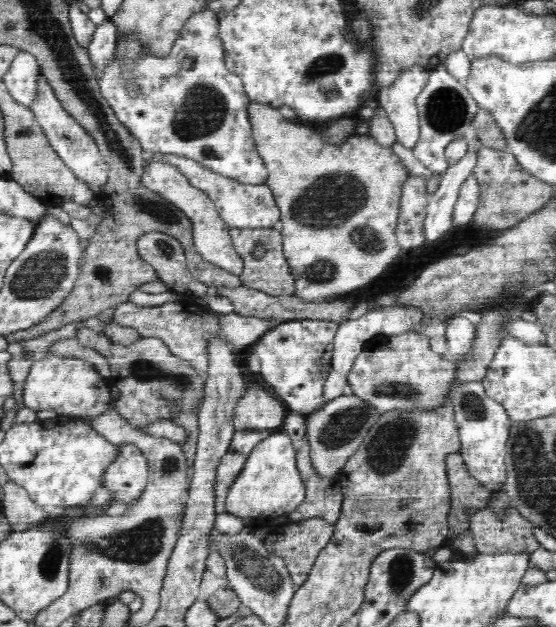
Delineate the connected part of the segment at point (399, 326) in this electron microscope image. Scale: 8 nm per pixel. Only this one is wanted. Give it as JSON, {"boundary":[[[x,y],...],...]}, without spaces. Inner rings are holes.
{"boundary":[[[387,307],[367,311],[363,317],[353,319],[353,321],[345,321],[343,325],[339,325],[334,339],[334,351],[331,364],[332,371],[329,373],[327,381],[325,381],[325,387],[323,387],[323,404],[342,394],[343,386],[348,384],[347,375],[351,373],[351,367],[353,367],[355,359],[361,355],[360,353],[361,350],[363,350],[363,346],[377,340],[381,336],[399,336],[406,332],[414,332],[414,328],[419,325],[422,320],[423,313],[419,313],[415,309]]]}

